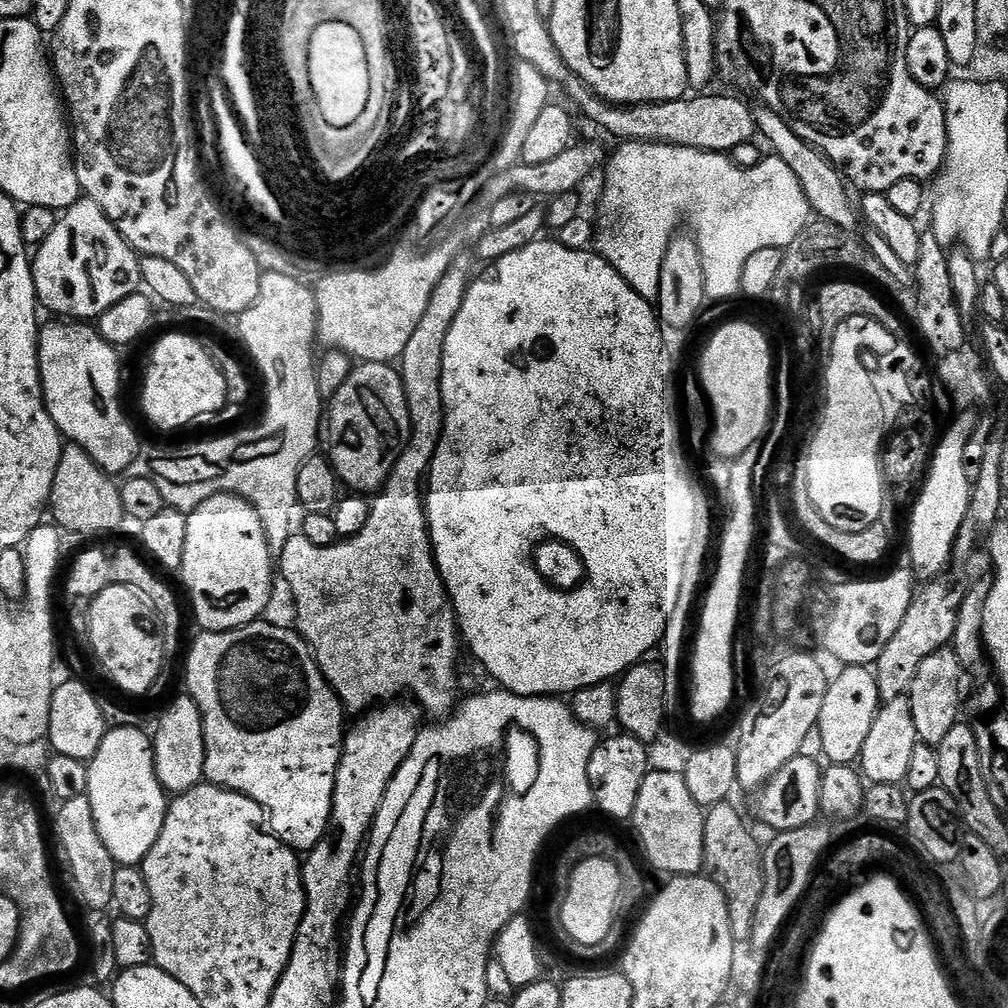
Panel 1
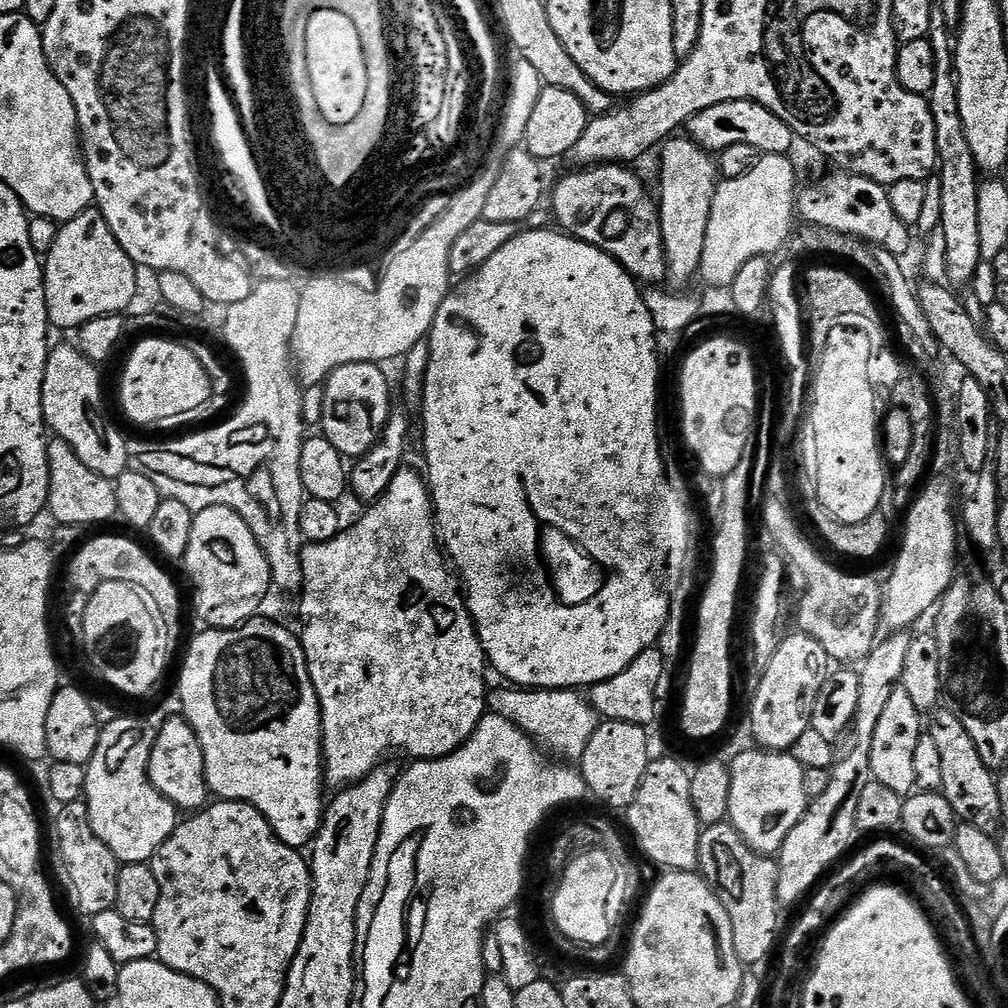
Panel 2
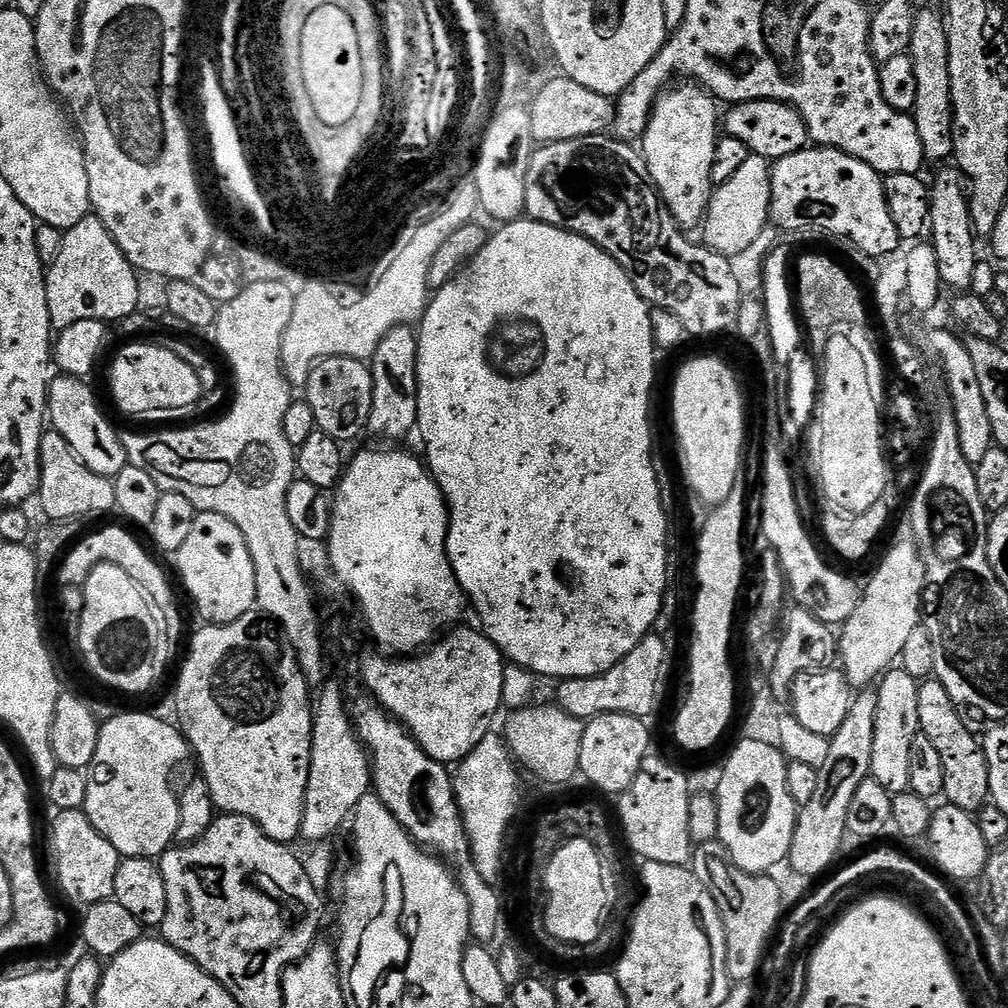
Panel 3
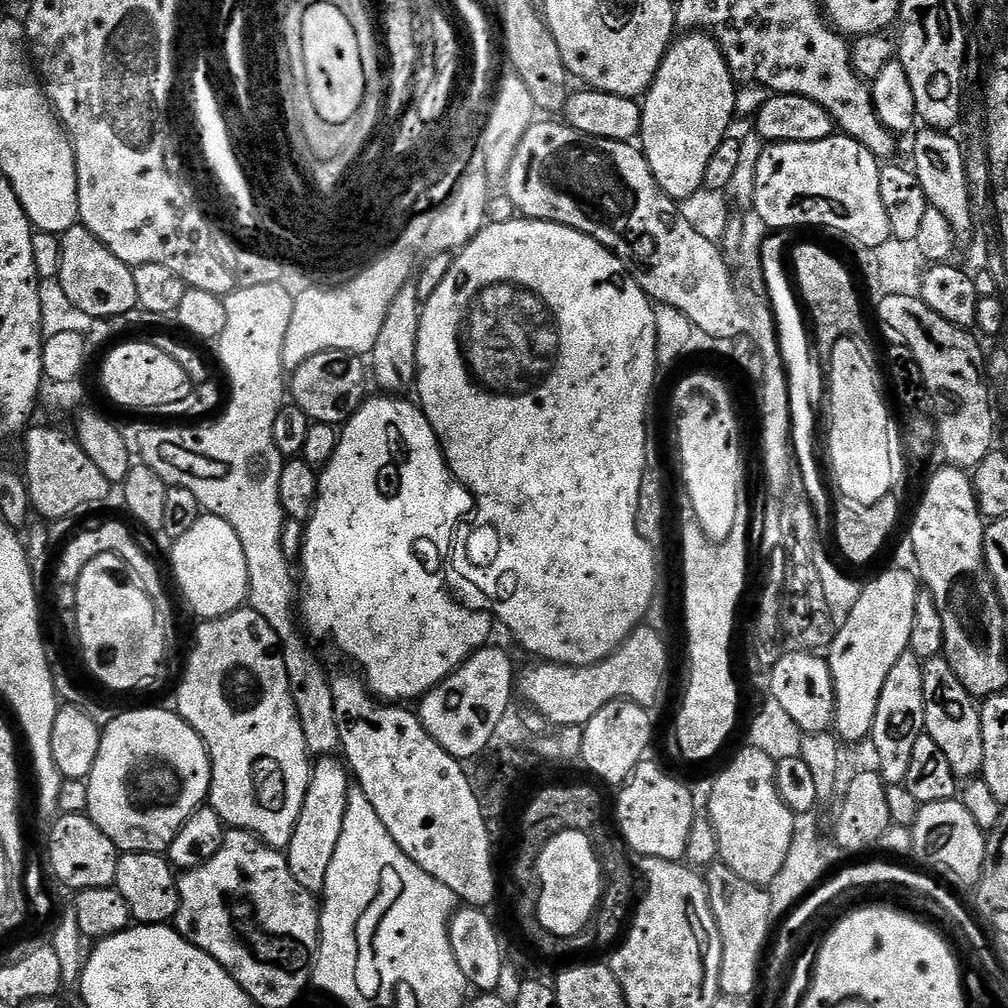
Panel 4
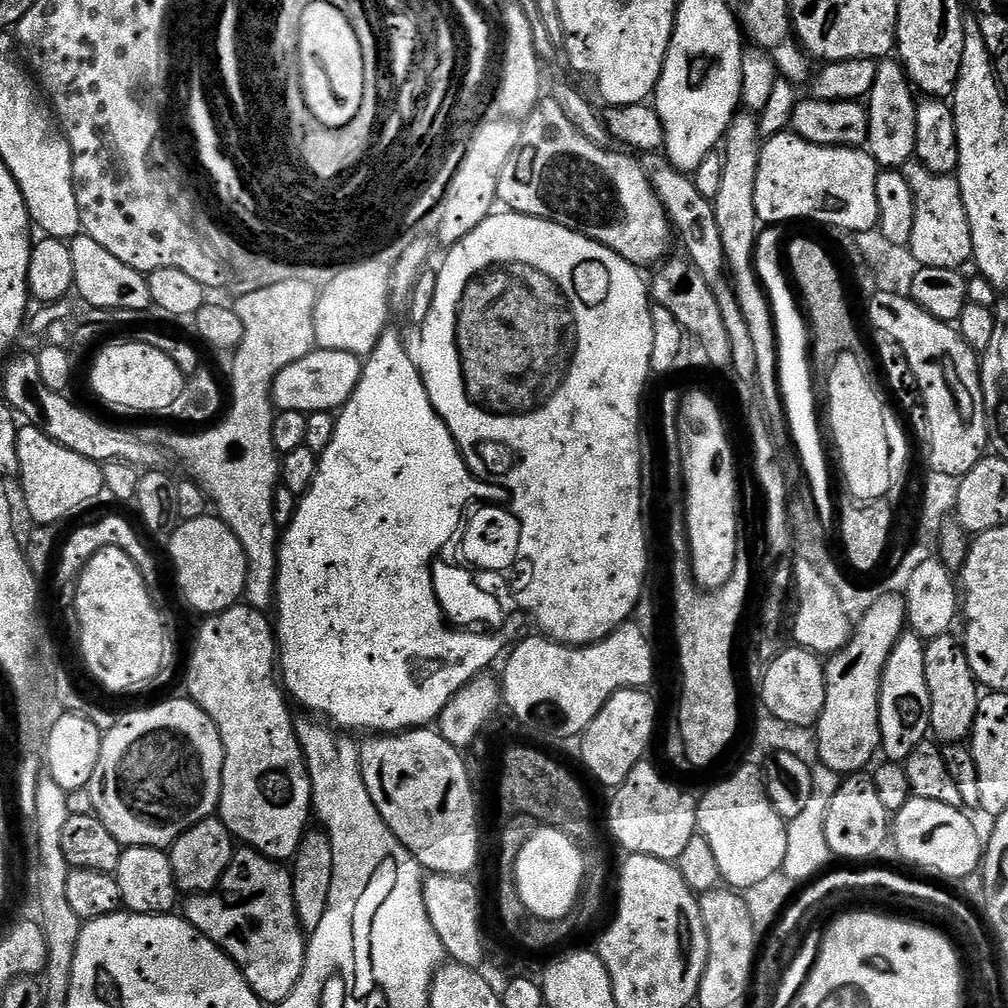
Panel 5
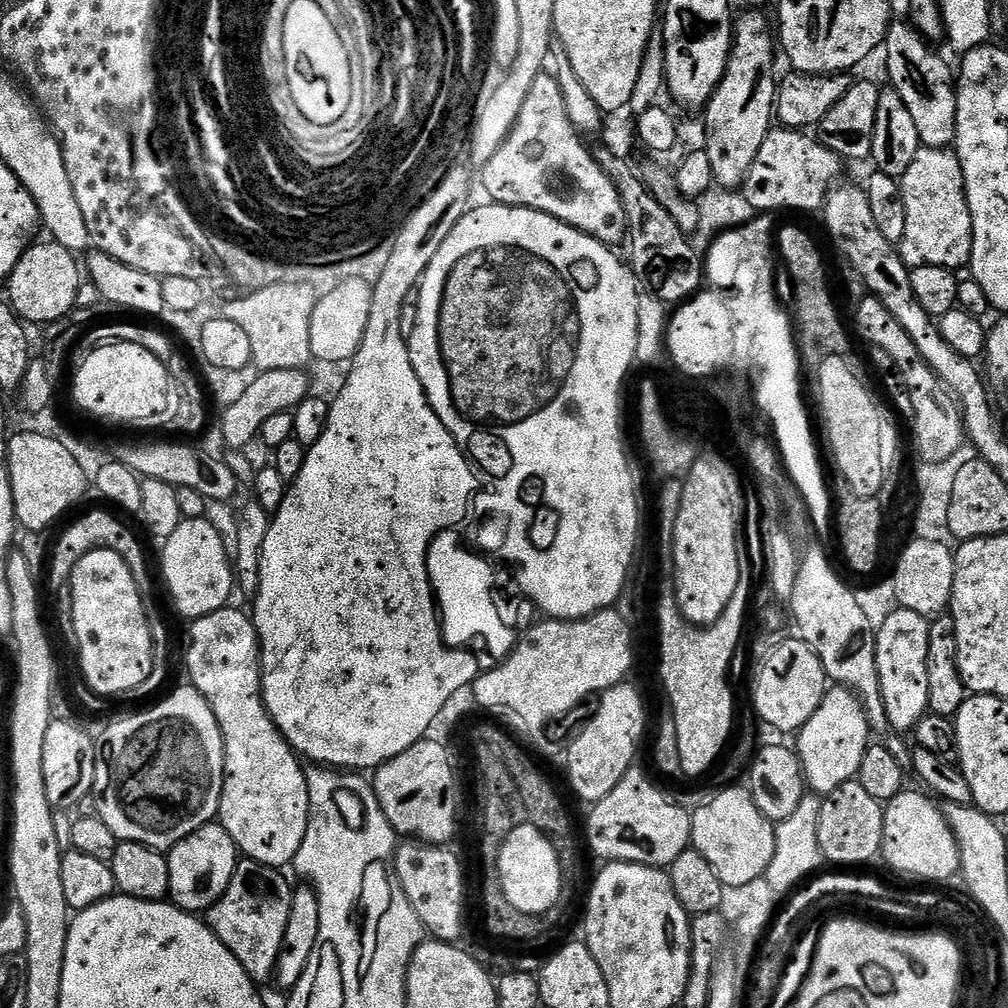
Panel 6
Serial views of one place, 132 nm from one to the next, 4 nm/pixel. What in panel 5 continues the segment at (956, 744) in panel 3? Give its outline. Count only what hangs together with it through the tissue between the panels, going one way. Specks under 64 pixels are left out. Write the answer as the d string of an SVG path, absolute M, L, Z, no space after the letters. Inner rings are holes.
M952 634L939 636L924 645L924 673L930 698L928 722L931 735L940 742L964 742L971 737L982 695L970 670L963 643L954 637Z

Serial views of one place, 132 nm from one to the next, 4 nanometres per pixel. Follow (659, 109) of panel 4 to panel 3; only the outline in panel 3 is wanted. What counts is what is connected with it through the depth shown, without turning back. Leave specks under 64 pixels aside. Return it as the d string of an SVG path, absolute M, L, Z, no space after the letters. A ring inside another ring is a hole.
M688 86L692 88L676 88L663 93L662 99L657 103L656 107L652 110L652 116L648 120L648 128L645 130L642 137L642 155L646 166L650 170L650 178L653 184L656 186L657 192L660 194L661 200L664 201L664 206L670 210L670 214L676 219L677 224L685 230L691 230L696 223L703 221L708 215L708 203L712 201L712 193L714 191L714 185L712 183L712 167L714 166L714 150L716 149L716 141L718 139L718 129L722 124L722 112L718 107L718 101L715 96L709 94L707 91L701 90L696 86Z

